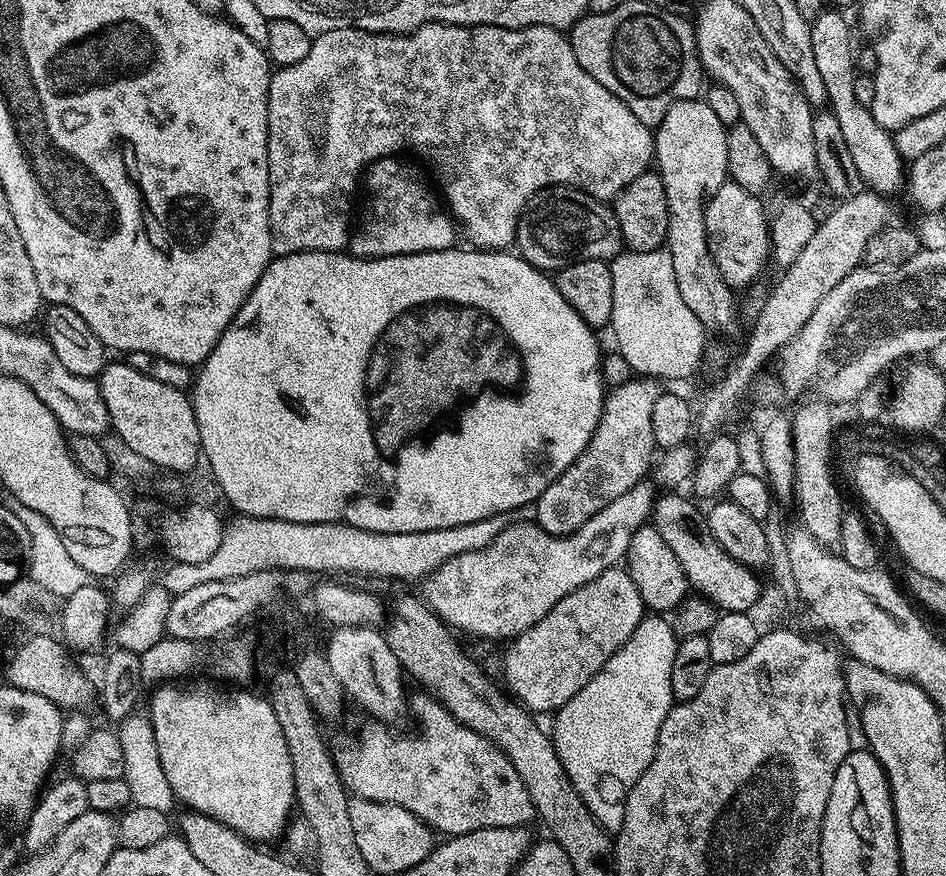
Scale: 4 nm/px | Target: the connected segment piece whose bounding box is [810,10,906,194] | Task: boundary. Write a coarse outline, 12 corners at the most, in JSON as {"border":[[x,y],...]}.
{"border":[[811,21],[814,63],[850,158],[871,191],[906,184],[893,133],[854,95],[852,28]]}

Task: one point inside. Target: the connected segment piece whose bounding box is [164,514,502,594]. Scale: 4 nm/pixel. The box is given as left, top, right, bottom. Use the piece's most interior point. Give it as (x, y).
(249, 544)

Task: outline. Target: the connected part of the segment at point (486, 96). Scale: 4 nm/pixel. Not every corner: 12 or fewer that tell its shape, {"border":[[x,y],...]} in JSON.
{"border":[[550,26],[339,28],[268,87],[273,257],[412,151],[480,250],[654,132]]}

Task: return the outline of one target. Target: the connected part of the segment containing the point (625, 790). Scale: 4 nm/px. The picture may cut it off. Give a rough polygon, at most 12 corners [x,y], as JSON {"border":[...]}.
{"border":[[643,625],[554,716],[552,744],[609,834],[674,703],[678,639]]}

